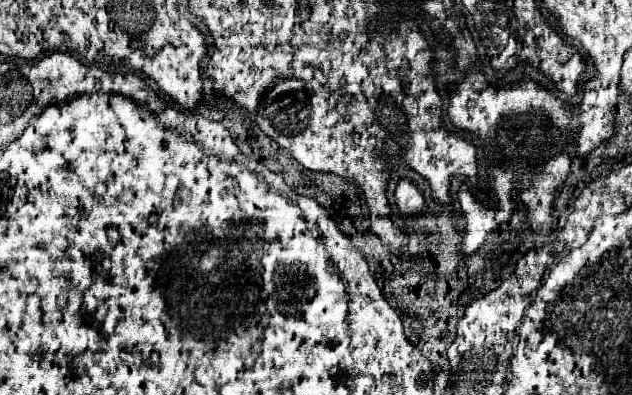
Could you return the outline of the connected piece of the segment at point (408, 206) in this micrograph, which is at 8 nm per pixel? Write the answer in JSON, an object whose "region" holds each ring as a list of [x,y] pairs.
{"region":[[[408,178],[400,180],[396,186],[396,204],[398,204],[398,210],[404,214],[406,222],[412,220],[414,210],[420,210],[426,206],[422,192]]]}

